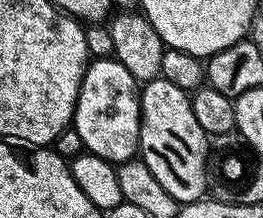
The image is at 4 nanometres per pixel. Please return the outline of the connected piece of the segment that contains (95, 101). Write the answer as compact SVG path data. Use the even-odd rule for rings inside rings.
M115 58L111 60L93 59L88 69L84 71L84 81L80 87L80 93L76 99L76 115L74 127L78 138L82 138L85 149L94 153L98 158L109 160L117 166L125 164L127 160L133 159L140 150L140 94L138 81L118 62Z

